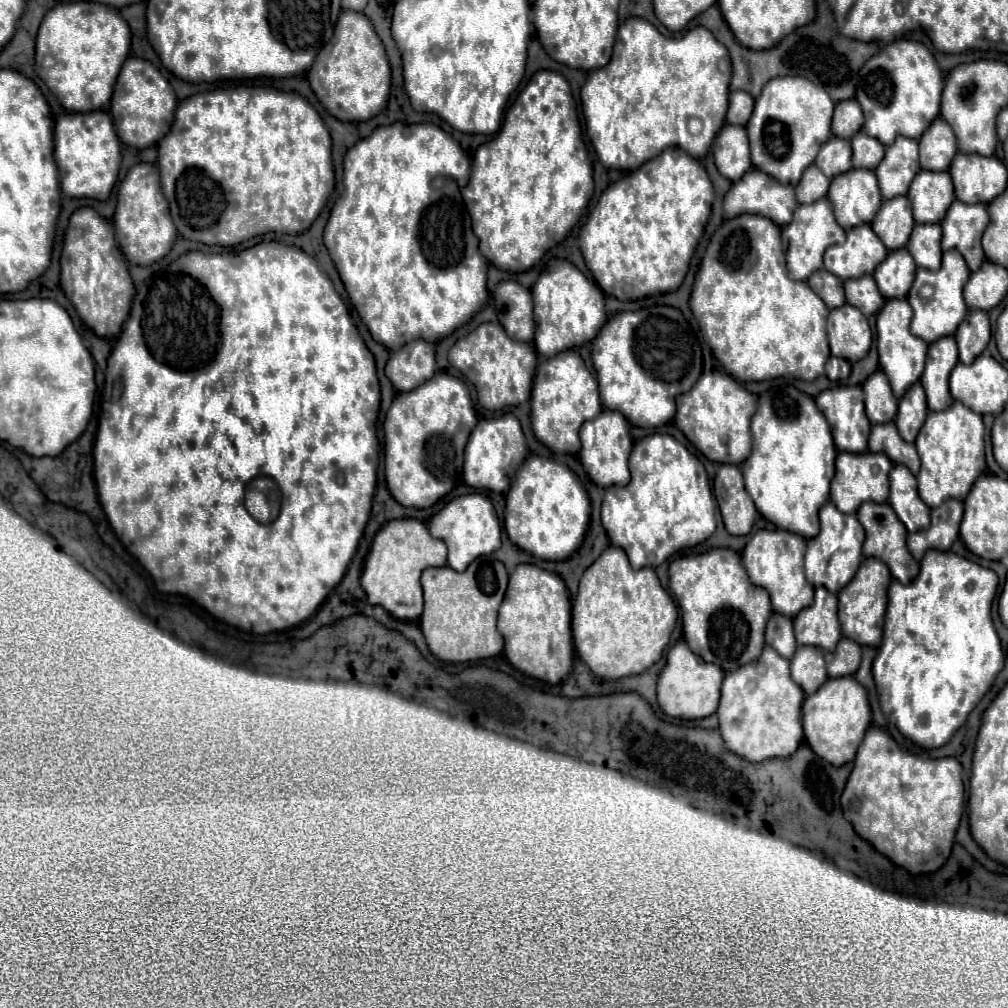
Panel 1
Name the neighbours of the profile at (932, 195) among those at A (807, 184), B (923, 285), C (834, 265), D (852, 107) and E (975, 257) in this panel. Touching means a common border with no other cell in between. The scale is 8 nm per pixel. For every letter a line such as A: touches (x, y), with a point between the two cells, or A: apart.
A: apart
B: apart
C: apart
D: apart
E: touches (947, 211)

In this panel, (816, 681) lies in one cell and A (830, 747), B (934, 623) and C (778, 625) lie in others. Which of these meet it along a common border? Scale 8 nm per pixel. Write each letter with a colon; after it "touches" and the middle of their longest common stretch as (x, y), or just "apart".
A: touches (818, 689)
B: apart
C: touches (794, 653)

